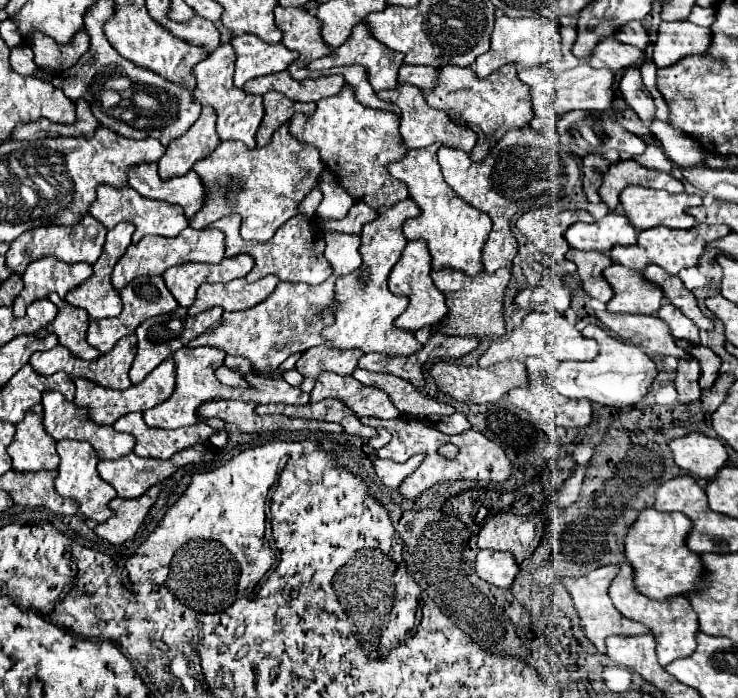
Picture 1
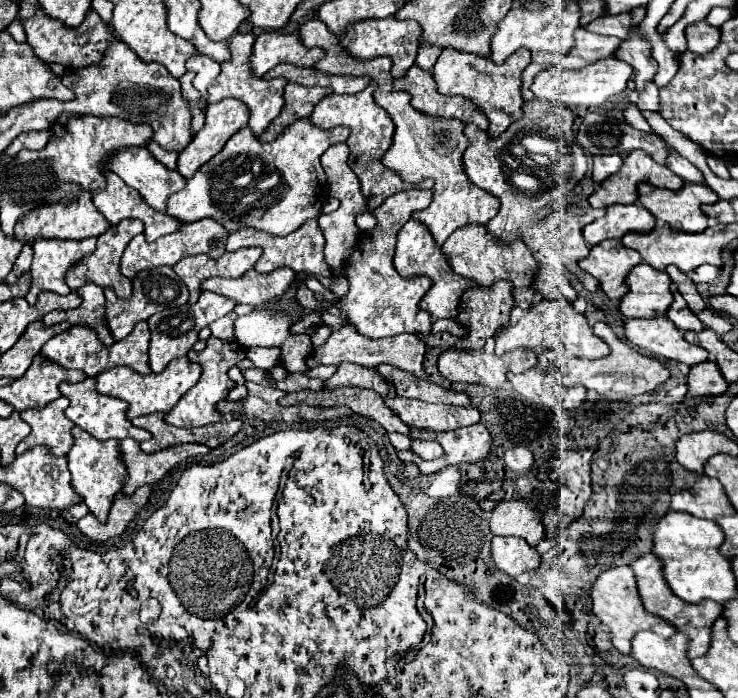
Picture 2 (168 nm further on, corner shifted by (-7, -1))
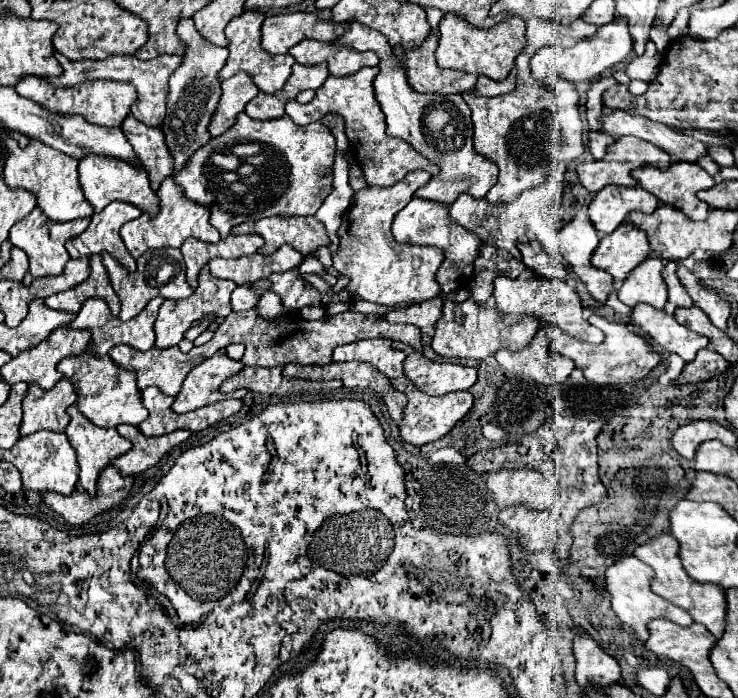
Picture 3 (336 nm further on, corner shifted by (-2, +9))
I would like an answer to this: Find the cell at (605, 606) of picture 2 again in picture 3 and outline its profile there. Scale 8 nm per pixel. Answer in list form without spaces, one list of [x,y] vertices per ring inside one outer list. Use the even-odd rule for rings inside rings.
[[[626,556],[624,560],[612,564],[606,570],[606,590],[612,596],[612,608],[624,624],[628,624],[636,630],[636,636],[642,642],[648,640],[648,622],[654,618],[666,618],[680,626],[690,626],[694,622],[686,610],[680,610],[678,606],[674,606],[668,600],[654,594],[650,588],[650,582],[652,582],[652,568],[644,562],[640,562],[636,556]]]

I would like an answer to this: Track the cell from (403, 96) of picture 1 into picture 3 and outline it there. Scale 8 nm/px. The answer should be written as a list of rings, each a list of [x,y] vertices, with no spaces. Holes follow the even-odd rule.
[[[432,34],[430,38],[426,38],[420,46],[412,48],[412,50],[400,50],[400,46],[394,48],[394,54],[400,56],[404,60],[404,68],[408,70],[408,82],[416,92],[442,92],[442,94],[460,94],[460,92],[470,92],[474,90],[474,84],[478,80],[476,74],[464,74],[462,70],[444,70],[440,66],[436,66],[436,52],[438,46],[438,34]]]

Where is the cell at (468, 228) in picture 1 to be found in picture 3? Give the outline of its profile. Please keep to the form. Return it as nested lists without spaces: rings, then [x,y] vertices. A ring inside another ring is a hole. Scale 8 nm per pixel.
[[[352,22],[344,32],[344,36],[340,38],[340,42],[356,50],[372,50],[380,58],[376,98],[382,106],[382,112],[386,114],[386,124],[388,124],[386,134],[406,140],[420,154],[424,154],[428,160],[440,166],[440,174],[432,176],[430,182],[416,192],[416,196],[444,204],[452,204],[462,192],[468,192],[474,198],[484,198],[486,192],[496,184],[498,166],[490,158],[476,154],[472,142],[474,134],[470,120],[472,112],[464,102],[464,98],[460,94],[420,94],[412,90],[412,86],[408,86],[408,78],[404,74],[400,58],[392,54],[392,46],[376,30]]]

